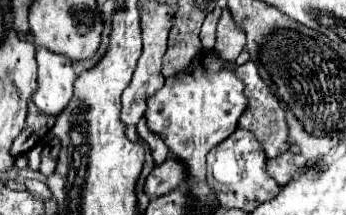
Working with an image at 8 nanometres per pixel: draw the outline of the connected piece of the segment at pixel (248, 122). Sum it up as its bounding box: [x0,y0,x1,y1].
[235,62,289,158]

